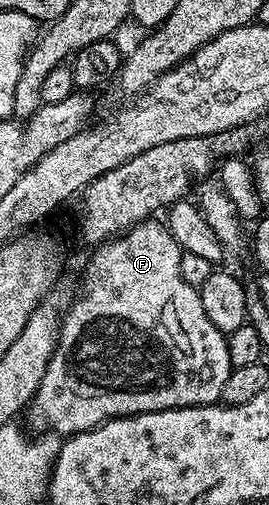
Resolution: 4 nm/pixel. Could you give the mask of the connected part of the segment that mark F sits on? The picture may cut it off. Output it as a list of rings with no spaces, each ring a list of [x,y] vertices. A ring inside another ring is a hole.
[[[143,220],[139,222],[138,225],[131,226],[129,230],[101,243],[101,245],[95,249],[98,251],[96,251],[95,254],[91,256],[90,263],[88,263],[86,266],[86,283],[84,283],[82,286],[82,295],[80,295],[79,298],[71,304],[71,306],[69,303],[68,309],[61,315],[60,325],[58,327],[58,341],[56,343],[55,352],[53,356],[50,357],[50,363],[44,372],[44,378],[40,380],[38,390],[35,391],[32,399],[33,408],[35,407],[38,409],[39,416],[42,417],[43,420],[51,426],[48,427],[55,435],[69,436],[71,434],[79,434],[85,430],[94,430],[97,428],[97,426],[102,426],[105,422],[111,422],[113,418],[126,418],[130,414],[147,414],[148,412],[156,412],[157,410],[176,410],[179,406],[205,406],[207,404],[214,404],[217,403],[222,397],[222,389],[224,388],[224,384],[228,380],[228,376],[230,375],[230,371],[232,369],[230,365],[230,357],[228,356],[228,344],[226,343],[227,335],[222,334],[220,332],[220,328],[216,328],[216,324],[212,324],[212,320],[208,320],[208,312],[204,312],[204,304],[200,300],[198,290],[192,284],[188,284],[184,280],[184,276],[181,275],[180,260],[182,259],[184,253],[182,247],[179,246],[174,237],[170,235],[169,229],[167,229],[163,223],[161,226],[161,224],[158,222],[150,221],[151,220]]]

